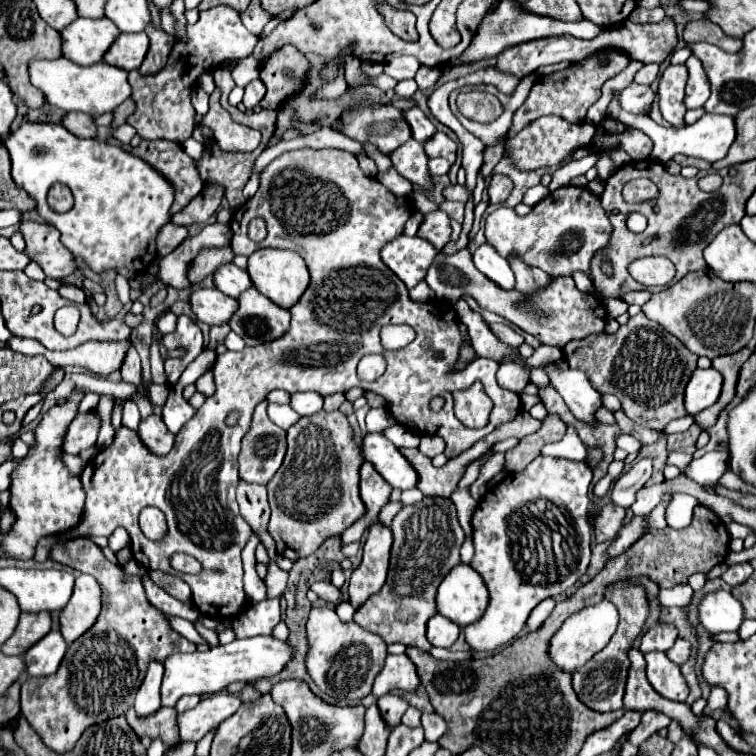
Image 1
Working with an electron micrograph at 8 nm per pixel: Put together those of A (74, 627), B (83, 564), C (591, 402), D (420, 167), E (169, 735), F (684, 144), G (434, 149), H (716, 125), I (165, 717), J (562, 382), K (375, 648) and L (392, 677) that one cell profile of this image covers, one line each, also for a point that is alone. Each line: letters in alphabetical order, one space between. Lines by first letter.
A
B
C J
D
E I
F H
G
K
L

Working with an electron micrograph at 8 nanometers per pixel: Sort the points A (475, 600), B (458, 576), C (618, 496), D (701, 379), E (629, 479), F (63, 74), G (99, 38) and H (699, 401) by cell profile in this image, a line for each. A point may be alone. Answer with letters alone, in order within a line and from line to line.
A B
C E
D H
F
G

